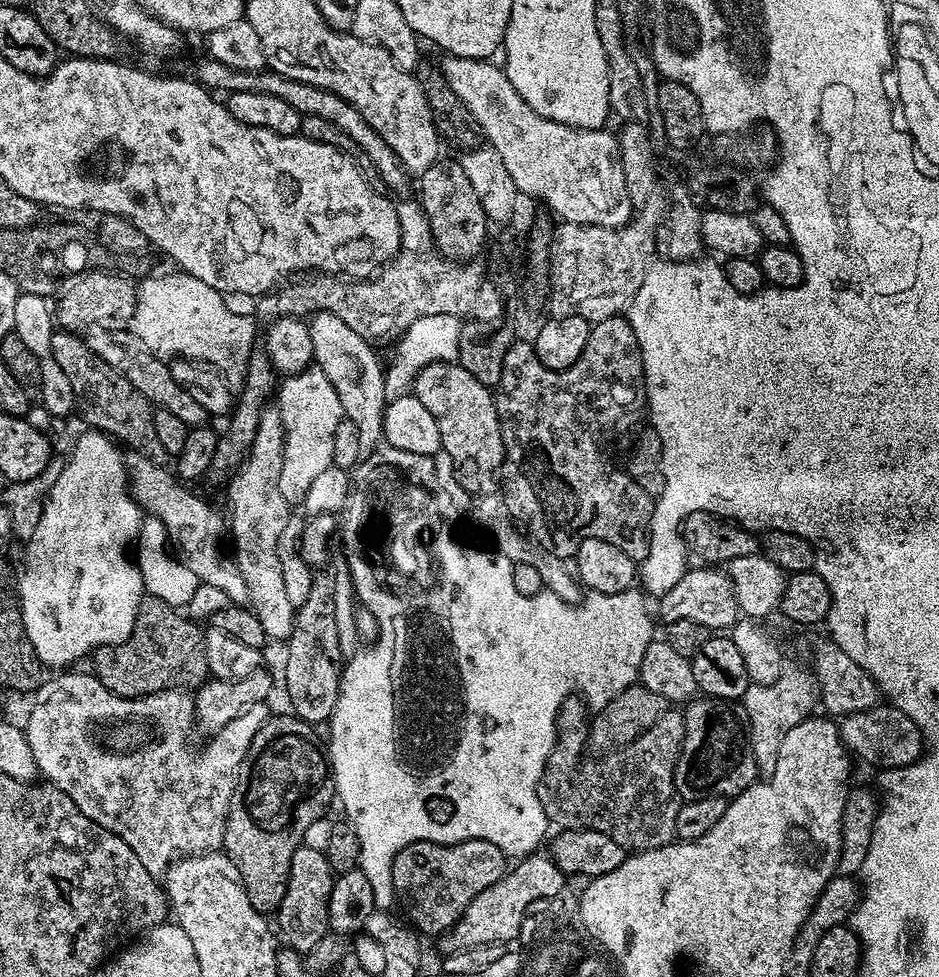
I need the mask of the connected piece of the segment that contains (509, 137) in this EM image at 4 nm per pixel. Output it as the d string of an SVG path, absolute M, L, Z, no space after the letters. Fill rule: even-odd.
M449 55L443 59L439 61L440 70L450 90L474 114L483 139L498 150L520 194L545 200L564 219L561 221L568 224L621 228L632 219L634 198L626 190L620 142L613 133L611 136L608 130L571 128L542 118L514 90L503 67L491 59L471 60Z

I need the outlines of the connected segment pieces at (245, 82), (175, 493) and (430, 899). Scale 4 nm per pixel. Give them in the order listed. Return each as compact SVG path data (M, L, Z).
M211 58L203 59L196 64L195 83L209 90L215 90L217 93L224 92L223 94L234 92L274 94L274 98L282 98L282 102L294 106L294 110L298 110L301 116L313 116L322 118L326 122L334 122L334 126L338 126L338 130L342 130L342 134L354 138L354 142L358 142L358 146L366 154L366 158L370 158L370 162L374 162L374 170L378 170L378 178L382 178L384 188L389 193L407 190L410 173L402 166L402 162L394 154L394 150L390 150L390 146L386 146L386 141L378 135L378 130L374 130L374 126L370 126L370 122L366 122L366 118L362 118L362 114L358 114L358 110L354 110L354 106L350 106L350 102L346 102L346 98L338 98L338 94L334 94L330 90L322 90L322 86L310 86L310 82L298 82L294 78L286 78L271 70L259 72L234 70L234 66L226 66L226 62L218 62Z
M129 451L126 463L130 473L130 491L133 499L148 516L157 516L168 533L171 543L181 548L180 556L184 564L197 577L197 581L218 586L226 590L229 601L238 602L245 597L242 574L235 566L224 569L224 555L229 555L230 524L188 488L176 484L177 477L164 469L163 463L149 460L141 452Z
M419 840L402 850L392 863L392 895L404 907L417 933L439 937L455 926L458 918L486 886L494 886L510 867L509 857L494 842L463 840L457 844L435 844Z

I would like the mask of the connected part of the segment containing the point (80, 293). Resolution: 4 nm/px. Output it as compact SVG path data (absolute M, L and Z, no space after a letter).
M87 271L70 277L61 288L59 285L60 308L58 304L54 312L59 327L75 333L90 328L109 328L110 330L128 328L136 309L137 285L129 277L122 276L118 272Z

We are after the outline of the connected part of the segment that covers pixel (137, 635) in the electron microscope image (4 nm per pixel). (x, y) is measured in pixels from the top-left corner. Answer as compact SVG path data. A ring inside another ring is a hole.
M148 598L136 610L136 621L130 638L120 644L107 644L94 653L96 679L114 694L136 700L168 688L192 690L209 679L206 662L205 629L187 615L179 616L173 605Z

